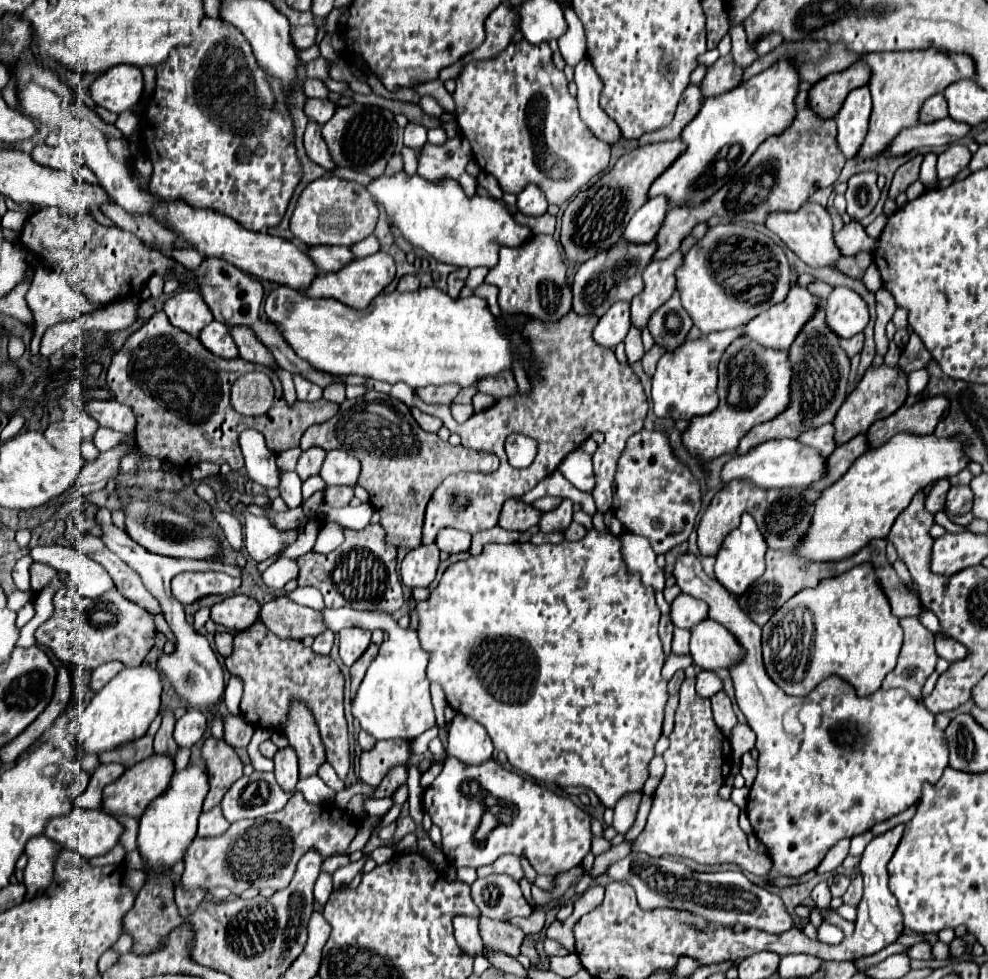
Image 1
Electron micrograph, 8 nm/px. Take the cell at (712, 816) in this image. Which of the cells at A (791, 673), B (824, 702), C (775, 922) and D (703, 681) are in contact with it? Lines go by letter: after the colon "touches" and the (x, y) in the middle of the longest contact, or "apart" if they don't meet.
A: apart
B: touches (770, 866)
C: touches (656, 856)
D: touches (697, 693)

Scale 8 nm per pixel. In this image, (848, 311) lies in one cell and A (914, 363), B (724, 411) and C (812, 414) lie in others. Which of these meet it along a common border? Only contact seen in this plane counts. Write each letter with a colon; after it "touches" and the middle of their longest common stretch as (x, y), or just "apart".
A: apart
B: apart
C: touches (827, 325)

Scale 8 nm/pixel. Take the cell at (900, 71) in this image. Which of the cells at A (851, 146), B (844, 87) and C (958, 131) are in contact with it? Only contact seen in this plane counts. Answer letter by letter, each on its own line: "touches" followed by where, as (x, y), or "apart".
A: touches (869, 119)
B: touches (869, 68)
C: touches (896, 134)

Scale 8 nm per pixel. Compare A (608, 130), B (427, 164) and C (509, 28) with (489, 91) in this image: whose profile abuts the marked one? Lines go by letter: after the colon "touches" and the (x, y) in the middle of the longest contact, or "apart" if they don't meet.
A: touches (586, 125)
B: touches (468, 143)
C: touches (487, 58)

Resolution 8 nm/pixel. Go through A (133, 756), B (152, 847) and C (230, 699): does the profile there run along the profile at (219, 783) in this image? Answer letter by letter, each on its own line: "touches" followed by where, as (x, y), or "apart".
A: apart
B: touches (208, 788)
C: apart

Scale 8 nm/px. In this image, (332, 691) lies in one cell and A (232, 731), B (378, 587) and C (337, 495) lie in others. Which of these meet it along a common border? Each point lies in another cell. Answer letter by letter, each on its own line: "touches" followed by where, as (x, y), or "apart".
A: touches (247, 721)
B: apart
C: apart

